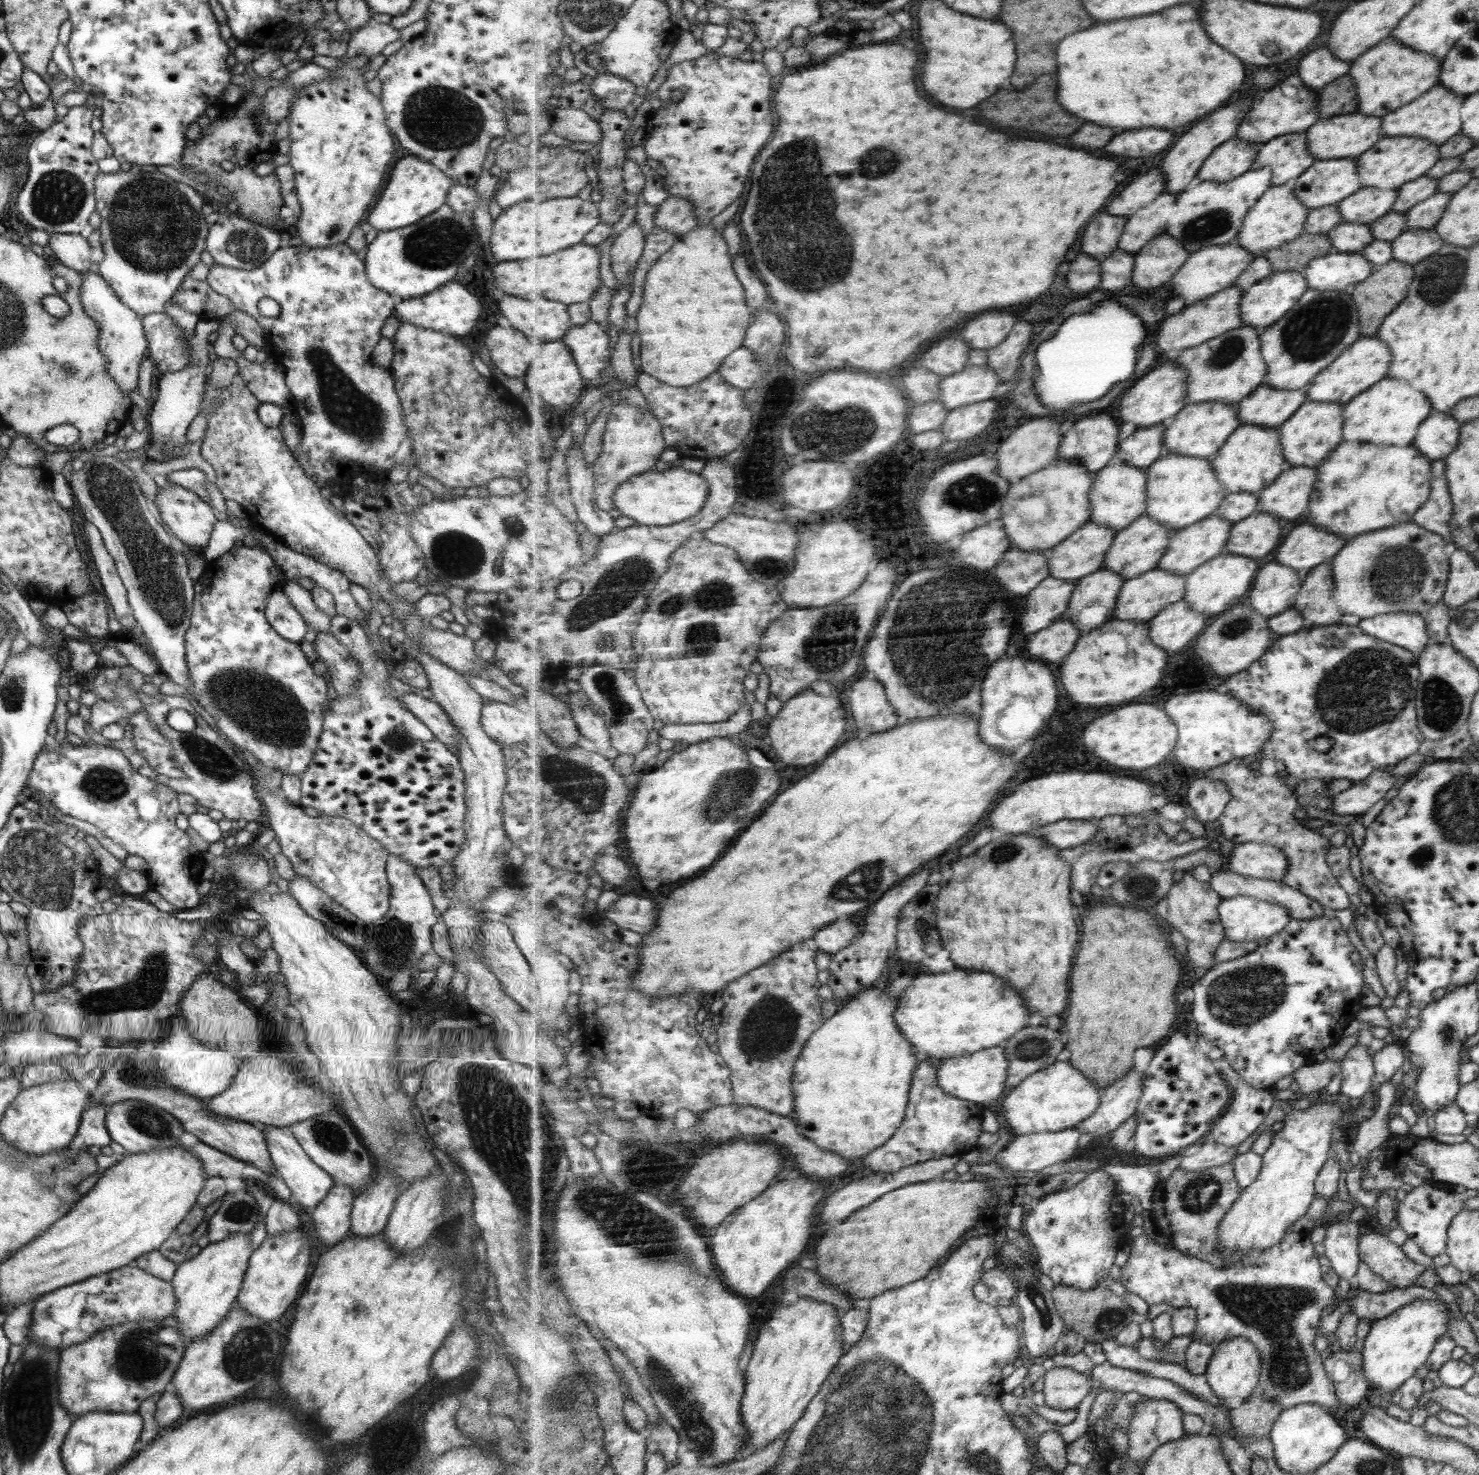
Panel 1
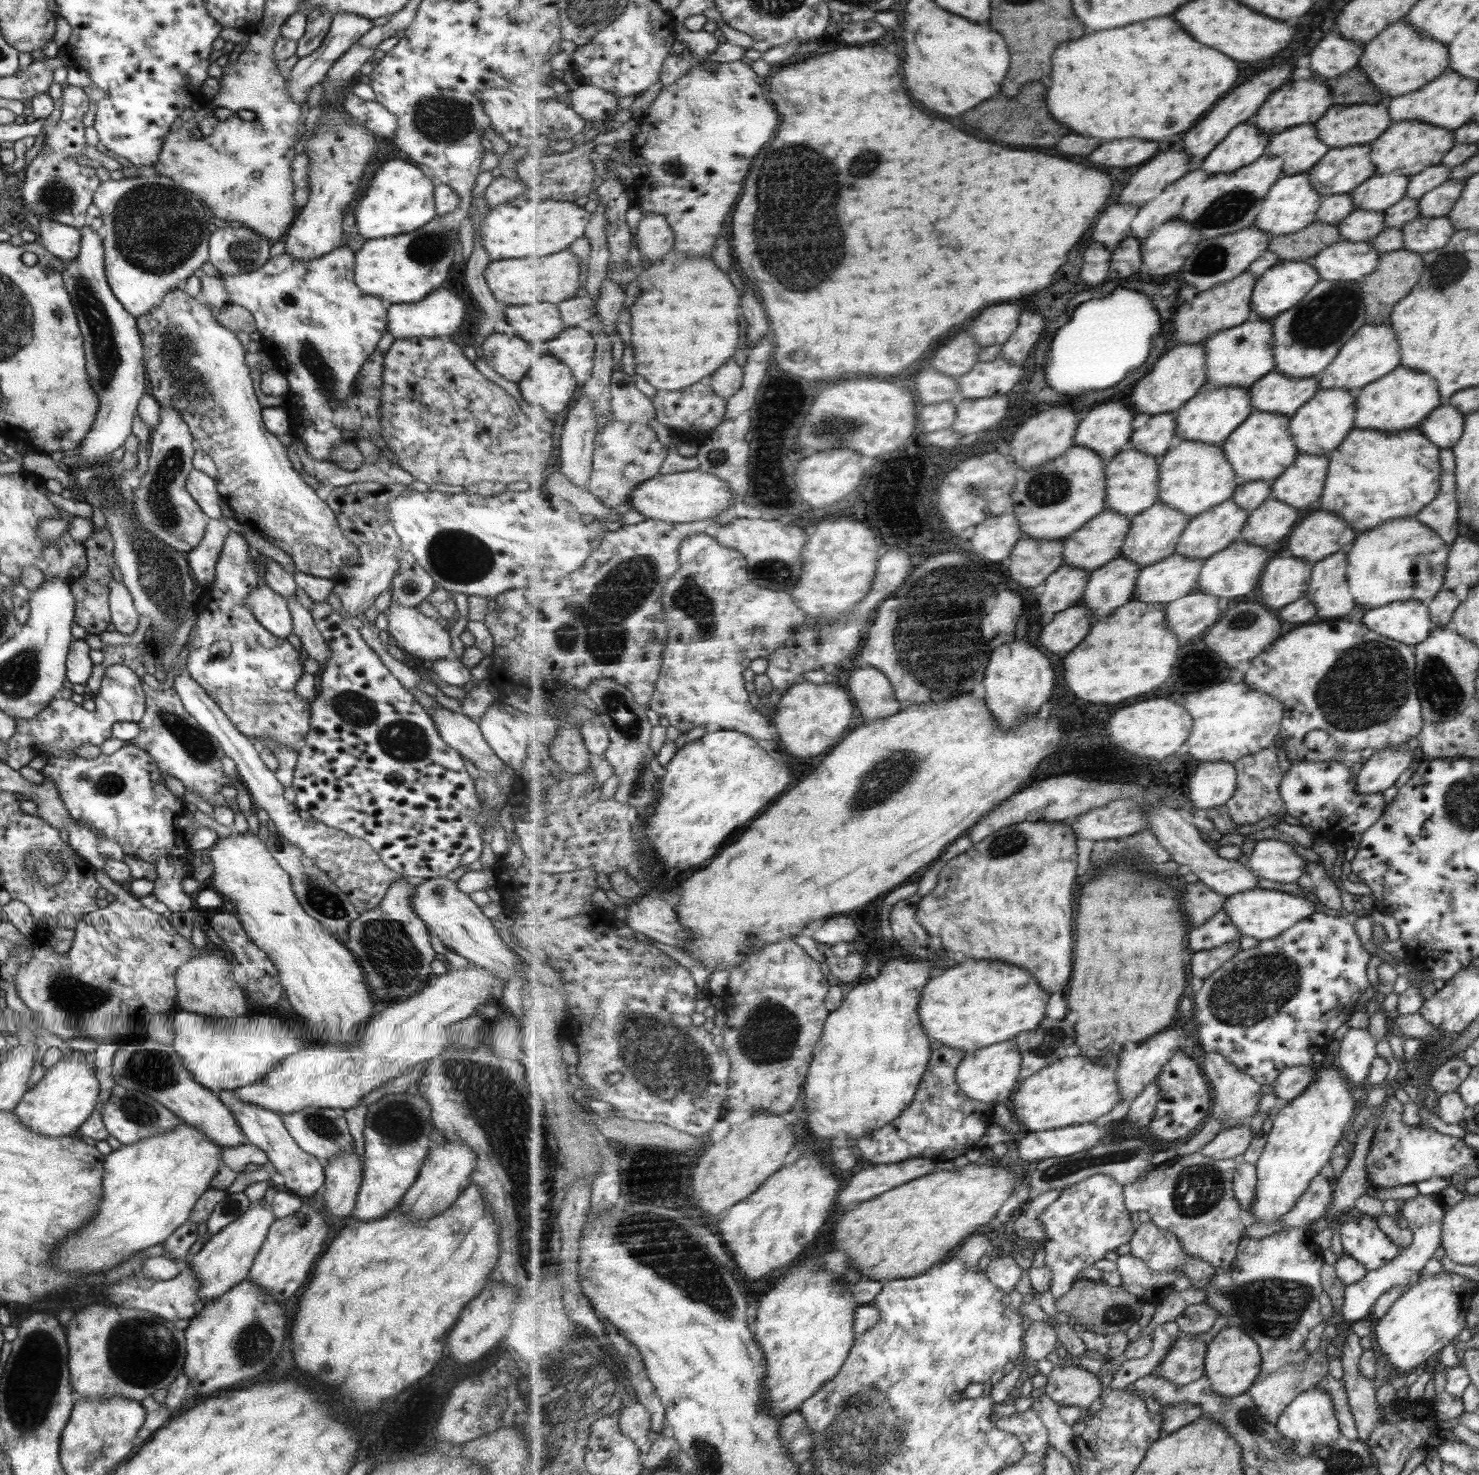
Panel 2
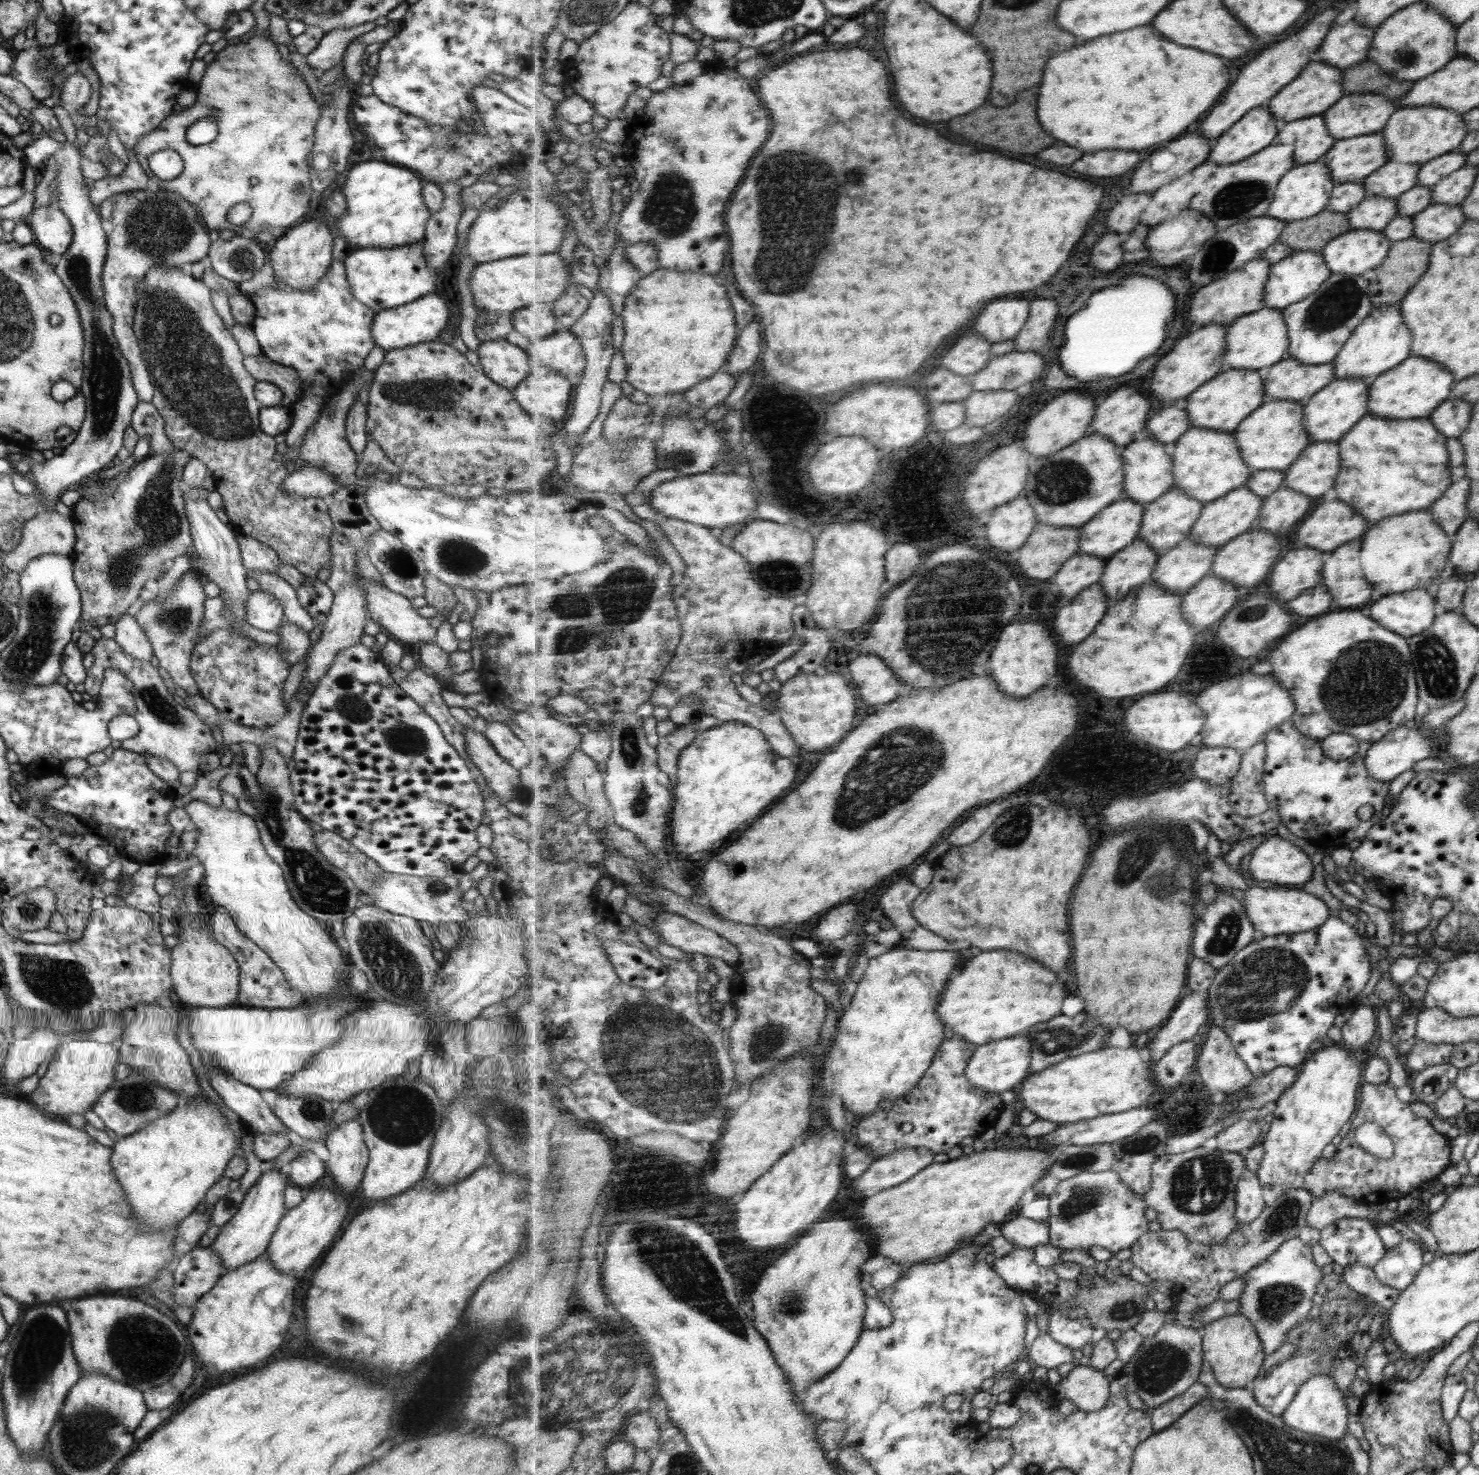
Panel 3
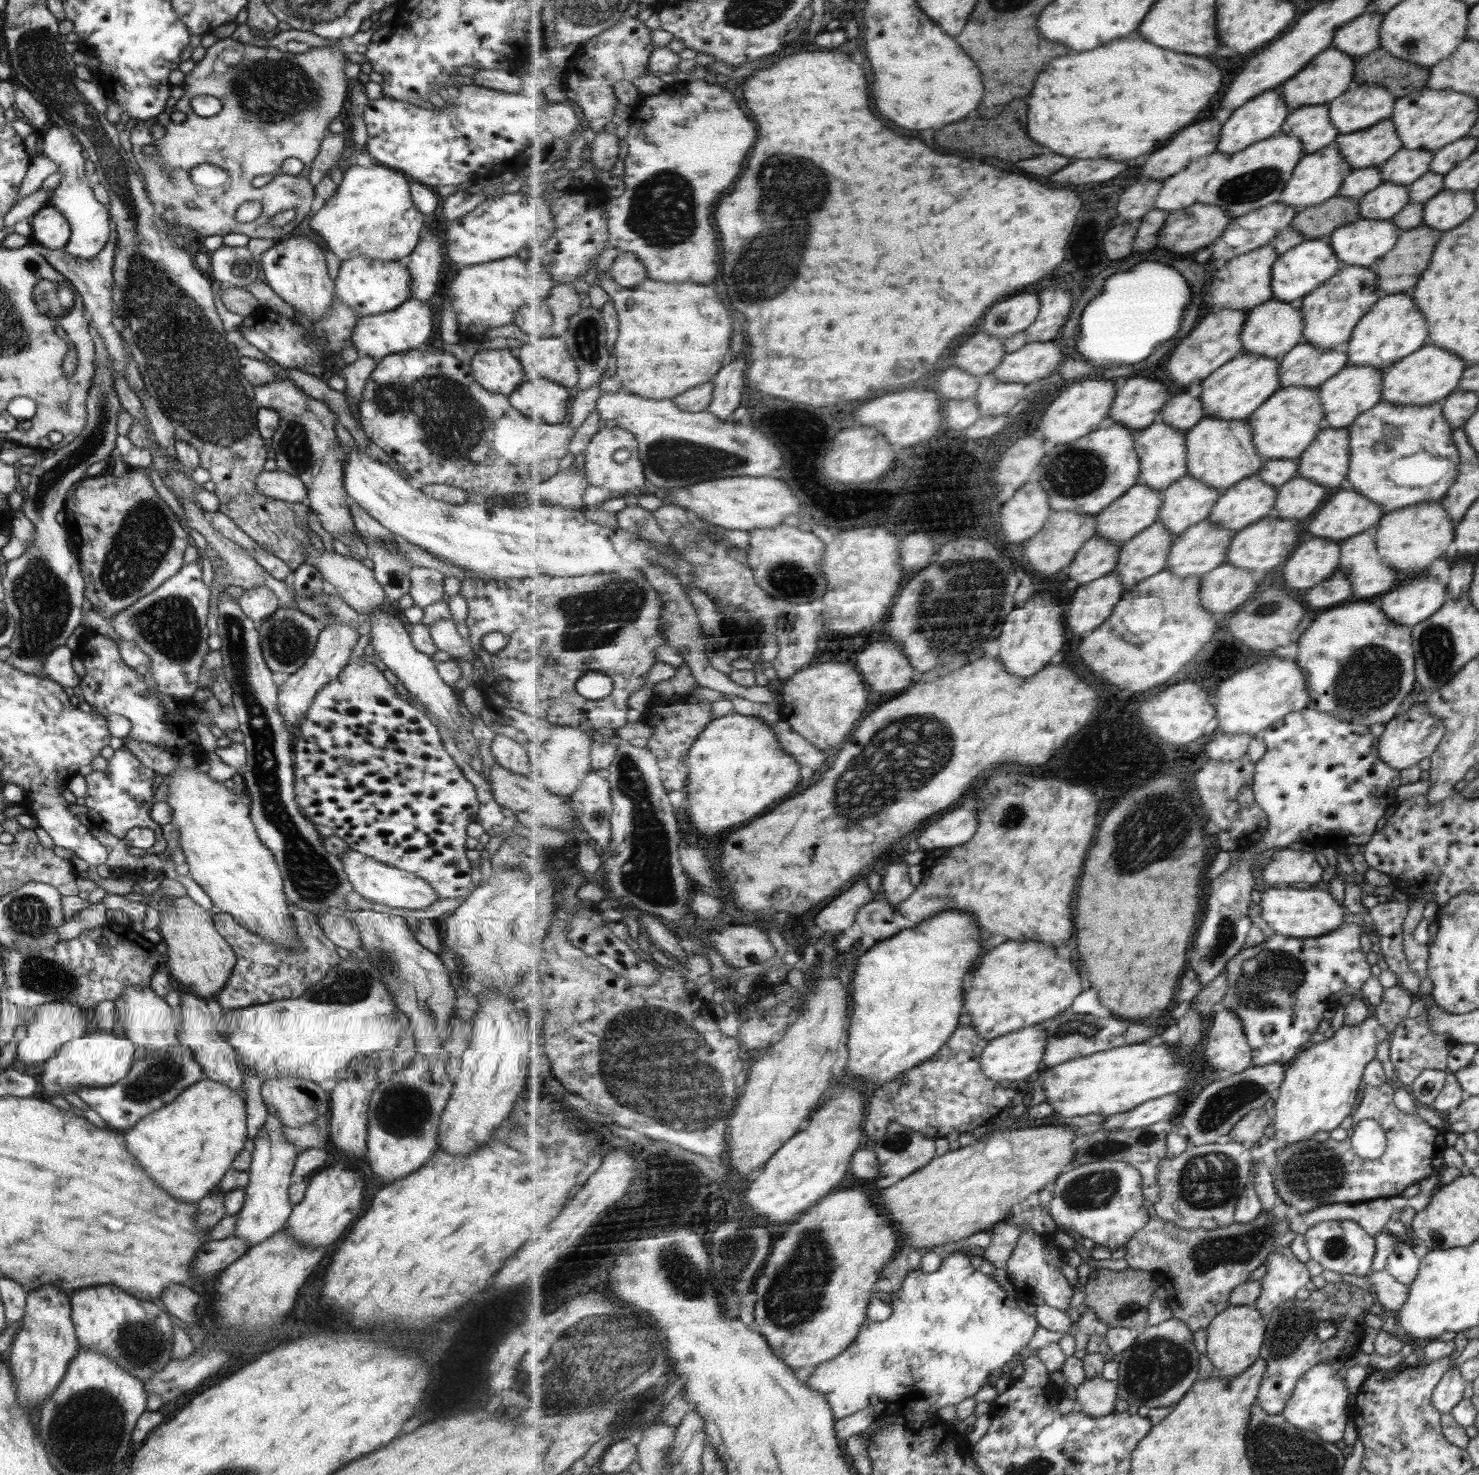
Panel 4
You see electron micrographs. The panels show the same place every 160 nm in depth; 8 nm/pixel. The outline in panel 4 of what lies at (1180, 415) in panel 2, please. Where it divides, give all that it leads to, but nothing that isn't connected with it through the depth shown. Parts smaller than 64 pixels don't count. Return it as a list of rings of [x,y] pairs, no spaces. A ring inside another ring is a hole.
[[[1240,353],[1203,381],[1200,398],[1204,401],[1207,416],[1235,421],[1248,420],[1283,387],[1281,365],[1282,362],[1268,355]]]

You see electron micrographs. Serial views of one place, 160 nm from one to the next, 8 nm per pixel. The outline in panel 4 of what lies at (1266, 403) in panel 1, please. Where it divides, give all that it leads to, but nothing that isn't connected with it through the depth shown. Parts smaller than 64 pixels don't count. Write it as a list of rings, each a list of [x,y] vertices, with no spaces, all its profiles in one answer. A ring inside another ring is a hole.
[[[1300,344],[1291,350],[1281,365],[1283,387],[1305,386],[1320,389],[1321,386],[1347,365],[1344,348],[1323,351],[1318,345]]]

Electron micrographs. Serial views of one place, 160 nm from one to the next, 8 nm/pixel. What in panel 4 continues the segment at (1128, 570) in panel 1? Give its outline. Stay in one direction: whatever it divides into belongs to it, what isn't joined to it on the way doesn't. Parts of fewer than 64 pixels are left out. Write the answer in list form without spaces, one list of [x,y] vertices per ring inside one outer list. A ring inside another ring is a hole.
[[[1188,474],[1162,491],[1165,505],[1160,521],[1166,523],[1175,539],[1180,538],[1190,527],[1211,518],[1221,493],[1216,487]]]

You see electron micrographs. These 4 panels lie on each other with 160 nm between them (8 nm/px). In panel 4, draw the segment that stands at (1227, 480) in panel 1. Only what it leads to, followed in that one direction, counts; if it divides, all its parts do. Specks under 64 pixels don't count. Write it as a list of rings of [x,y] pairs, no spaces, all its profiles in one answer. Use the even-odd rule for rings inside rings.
[[[1282,387],[1248,420],[1255,432],[1258,450],[1264,459],[1300,462],[1301,456],[1315,444],[1326,420],[1321,388]]]

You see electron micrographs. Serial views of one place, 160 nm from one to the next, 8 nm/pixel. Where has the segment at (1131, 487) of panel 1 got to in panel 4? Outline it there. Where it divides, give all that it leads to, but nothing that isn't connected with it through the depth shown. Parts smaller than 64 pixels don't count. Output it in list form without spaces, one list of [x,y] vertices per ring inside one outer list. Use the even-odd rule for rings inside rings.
[[[1161,421],[1154,423],[1146,430],[1138,432],[1136,440],[1137,450],[1141,454],[1143,466],[1140,483],[1146,483],[1148,486],[1162,492],[1189,474],[1187,433]]]

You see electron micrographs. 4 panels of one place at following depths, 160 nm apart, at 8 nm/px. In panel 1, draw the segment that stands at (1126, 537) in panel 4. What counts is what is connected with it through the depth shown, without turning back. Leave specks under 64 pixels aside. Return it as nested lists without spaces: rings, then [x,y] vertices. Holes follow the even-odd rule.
[[[1089,521],[1078,529],[1073,537],[1068,538],[1049,552],[1050,577],[1079,581],[1081,578],[1095,574],[1104,568],[1106,557],[1119,534],[1112,527],[1096,521]]]

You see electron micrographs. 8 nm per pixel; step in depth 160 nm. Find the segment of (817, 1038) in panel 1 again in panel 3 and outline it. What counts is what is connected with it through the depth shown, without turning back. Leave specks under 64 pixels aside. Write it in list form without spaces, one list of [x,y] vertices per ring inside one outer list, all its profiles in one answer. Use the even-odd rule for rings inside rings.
[[[904,942],[899,946],[894,944],[887,953],[871,958],[869,967],[856,990],[851,1005],[846,1008],[844,1014],[840,1016],[839,1033],[836,1036],[834,1046],[832,1046],[830,1053],[824,1060],[826,1066],[823,1066],[822,1087],[820,1087],[824,1092],[824,1096],[827,1098],[838,1094],[844,1102],[844,1108],[854,1113],[864,1114],[864,1117],[867,1117],[875,1110],[890,1107],[898,1098],[906,1098],[908,1094],[913,1094],[914,1090],[920,1086],[920,1082],[923,1082],[926,1073],[929,1072],[938,1053],[940,1053],[942,1045],[944,1045],[945,1039],[950,1035],[946,1024],[940,1020],[940,1014],[938,1014],[938,1012],[943,1003],[942,996],[945,994],[944,990],[946,990],[946,984],[948,984],[950,978],[952,978],[952,976],[948,976],[948,974],[952,974],[960,964],[962,964],[962,954],[960,954],[960,952],[952,952],[952,950],[948,950],[948,952],[946,952],[946,950],[916,950],[912,949],[912,947],[905,947]]]

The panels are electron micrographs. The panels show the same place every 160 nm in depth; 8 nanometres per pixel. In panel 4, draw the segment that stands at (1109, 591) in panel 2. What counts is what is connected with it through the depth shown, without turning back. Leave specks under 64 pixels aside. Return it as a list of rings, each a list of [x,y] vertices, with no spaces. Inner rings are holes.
[[[1159,520],[1156,525],[1126,543],[1116,570],[1125,588],[1131,590],[1147,578],[1165,571],[1169,567],[1175,540],[1166,523]]]

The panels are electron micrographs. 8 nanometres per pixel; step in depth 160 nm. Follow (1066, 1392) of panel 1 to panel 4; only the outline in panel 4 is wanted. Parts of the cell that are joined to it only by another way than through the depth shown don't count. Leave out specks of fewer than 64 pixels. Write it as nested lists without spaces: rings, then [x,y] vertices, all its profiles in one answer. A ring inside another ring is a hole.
[[[1102,1376],[1092,1380],[1086,1377],[1077,1391],[1082,1412],[1098,1418],[1114,1413],[1119,1397],[1119,1381],[1110,1381]]]

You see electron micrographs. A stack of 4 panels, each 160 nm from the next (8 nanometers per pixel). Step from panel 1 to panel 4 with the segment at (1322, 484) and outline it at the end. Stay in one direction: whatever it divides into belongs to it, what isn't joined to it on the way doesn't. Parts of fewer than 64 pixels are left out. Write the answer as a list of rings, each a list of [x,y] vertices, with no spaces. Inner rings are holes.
[[[1382,400],[1372,409],[1361,413],[1350,429],[1351,465],[1348,487],[1358,490],[1366,498],[1374,498],[1380,506],[1386,506],[1384,513],[1392,512],[1396,508],[1404,508],[1424,501],[1439,501],[1456,480],[1460,457],[1453,439],[1453,428],[1442,414],[1441,402],[1427,405],[1399,405]],[[1426,452],[1436,458],[1444,458],[1450,462],[1450,468],[1442,474],[1446,478],[1444,484],[1436,482],[1430,486],[1398,486],[1386,474],[1386,468],[1392,466],[1394,460]]]

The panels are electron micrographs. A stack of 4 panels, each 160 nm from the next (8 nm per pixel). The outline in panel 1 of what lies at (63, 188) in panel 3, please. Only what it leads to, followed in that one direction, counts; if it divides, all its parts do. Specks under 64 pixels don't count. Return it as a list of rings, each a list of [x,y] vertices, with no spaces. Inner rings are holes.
[[[88,269],[81,273],[80,298],[84,312],[96,323],[99,330],[98,351],[104,355],[107,362],[108,374],[117,387],[128,394],[139,387],[139,368],[146,355],[147,340],[143,322],[139,314],[128,308],[116,296],[111,286],[102,278],[96,269]]]

